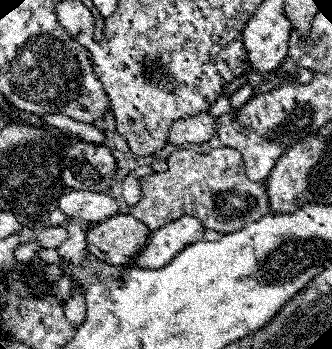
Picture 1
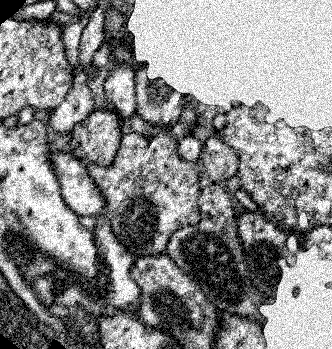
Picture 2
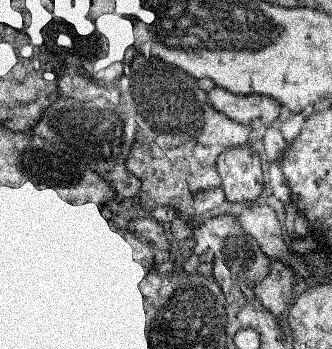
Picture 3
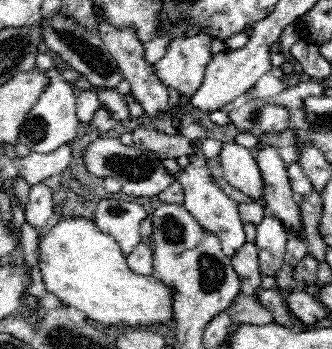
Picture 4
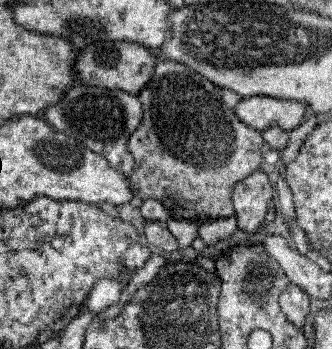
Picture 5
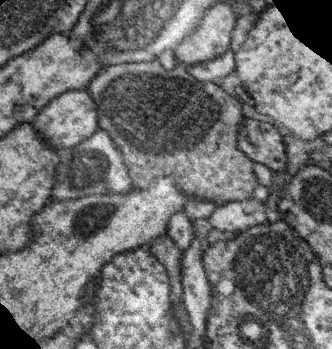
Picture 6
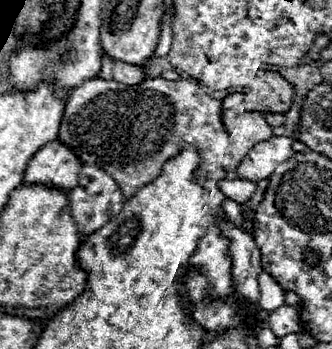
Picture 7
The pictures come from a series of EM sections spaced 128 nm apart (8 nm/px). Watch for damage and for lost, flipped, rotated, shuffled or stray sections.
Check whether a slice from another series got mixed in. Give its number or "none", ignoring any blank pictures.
4

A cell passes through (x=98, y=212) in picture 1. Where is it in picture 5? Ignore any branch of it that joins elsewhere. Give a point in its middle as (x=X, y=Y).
(x=301, y=270)

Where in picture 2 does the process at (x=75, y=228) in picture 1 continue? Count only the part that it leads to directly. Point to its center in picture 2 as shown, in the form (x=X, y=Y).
(x=77, y=104)

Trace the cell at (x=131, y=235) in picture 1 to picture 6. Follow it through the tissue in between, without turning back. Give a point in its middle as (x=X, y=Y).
(x=264, y=143)

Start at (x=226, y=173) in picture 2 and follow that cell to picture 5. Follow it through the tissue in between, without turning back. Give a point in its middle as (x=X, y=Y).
(x=158, y=237)

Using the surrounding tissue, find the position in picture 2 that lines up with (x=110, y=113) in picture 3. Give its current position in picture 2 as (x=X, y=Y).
(x=174, y=258)

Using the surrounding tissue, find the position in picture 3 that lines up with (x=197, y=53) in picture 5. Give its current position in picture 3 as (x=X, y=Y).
(x=188, y=40)

